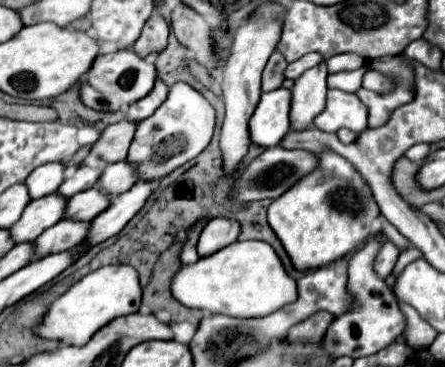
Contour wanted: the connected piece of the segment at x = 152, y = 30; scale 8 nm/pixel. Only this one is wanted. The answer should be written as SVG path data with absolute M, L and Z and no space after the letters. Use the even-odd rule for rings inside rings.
M151 17L143 27L139 41L135 41L137 53L157 53L167 45L167 23L163 17Z

